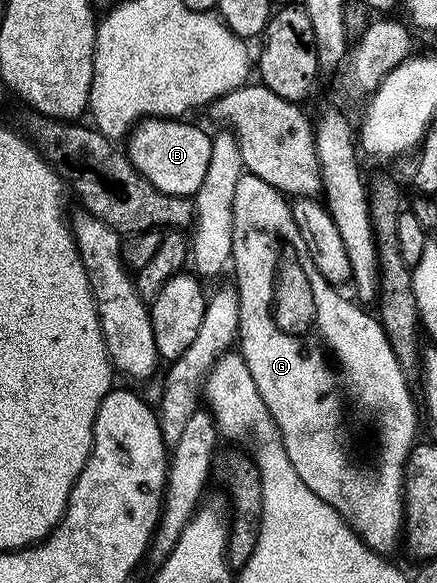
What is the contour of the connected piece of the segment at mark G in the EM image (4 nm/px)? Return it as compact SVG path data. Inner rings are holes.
M245 174L237 182L237 190L233 194L233 246L231 247L231 264L235 268L233 286L239 292L239 334L237 348L243 361L249 366L249 374L253 374L253 382L257 382L257 390L269 410L269 414L277 422L281 430L281 438L285 442L285 454L289 454L289 462L293 462L293 470L301 477L301 482L317 494L333 510L337 510L340 518L375 552L391 554L395 543L400 543L401 533L405 528L405 509L403 507L403 477L407 455L417 443L415 427L419 424L419 416L415 413L415 400L411 397L411 388L407 385L409 376L403 372L391 349L390 342L383 332L383 327L374 315L366 312L354 299L346 300L340 289L326 281L323 275L313 266L313 258L305 246L305 238L301 238L301 230L297 230L297 222L293 222L291 205L288 197L278 188L269 186L261 178Z

